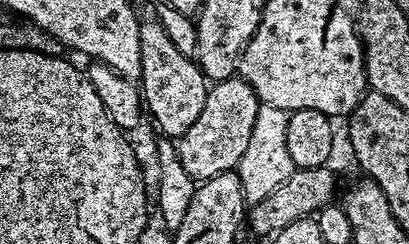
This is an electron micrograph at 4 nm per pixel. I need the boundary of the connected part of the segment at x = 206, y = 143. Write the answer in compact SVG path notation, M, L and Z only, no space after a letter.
M230 78L218 80L207 94L203 114L182 136L176 137L177 153L183 162L183 170L194 182L204 182L224 172L232 172L243 158L251 132L255 130L255 118L259 101L255 90L246 80Z

